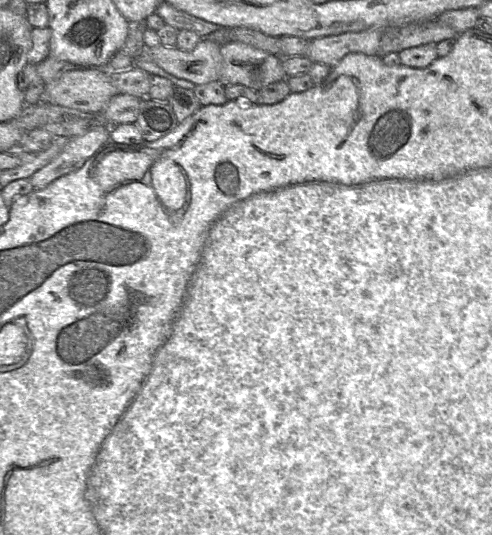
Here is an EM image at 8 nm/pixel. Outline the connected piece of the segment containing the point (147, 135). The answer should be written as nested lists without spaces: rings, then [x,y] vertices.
[[[143,99],[134,124],[141,131],[144,141],[155,141],[171,133],[179,122],[167,100]]]

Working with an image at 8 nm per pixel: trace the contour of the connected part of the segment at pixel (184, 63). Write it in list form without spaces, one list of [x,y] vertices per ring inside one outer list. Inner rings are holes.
[[[202,38],[191,51],[176,46],[143,46],[141,59],[150,61],[169,74],[195,85],[217,81],[222,67],[221,45]]]

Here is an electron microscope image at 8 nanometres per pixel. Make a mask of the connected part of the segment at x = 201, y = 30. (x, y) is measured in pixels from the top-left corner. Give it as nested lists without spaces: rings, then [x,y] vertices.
[[[162,2],[155,10],[165,22],[179,30],[190,30],[201,37],[218,30],[220,27],[214,23],[207,22],[201,18],[195,17],[185,11],[179,10],[172,5]]]

